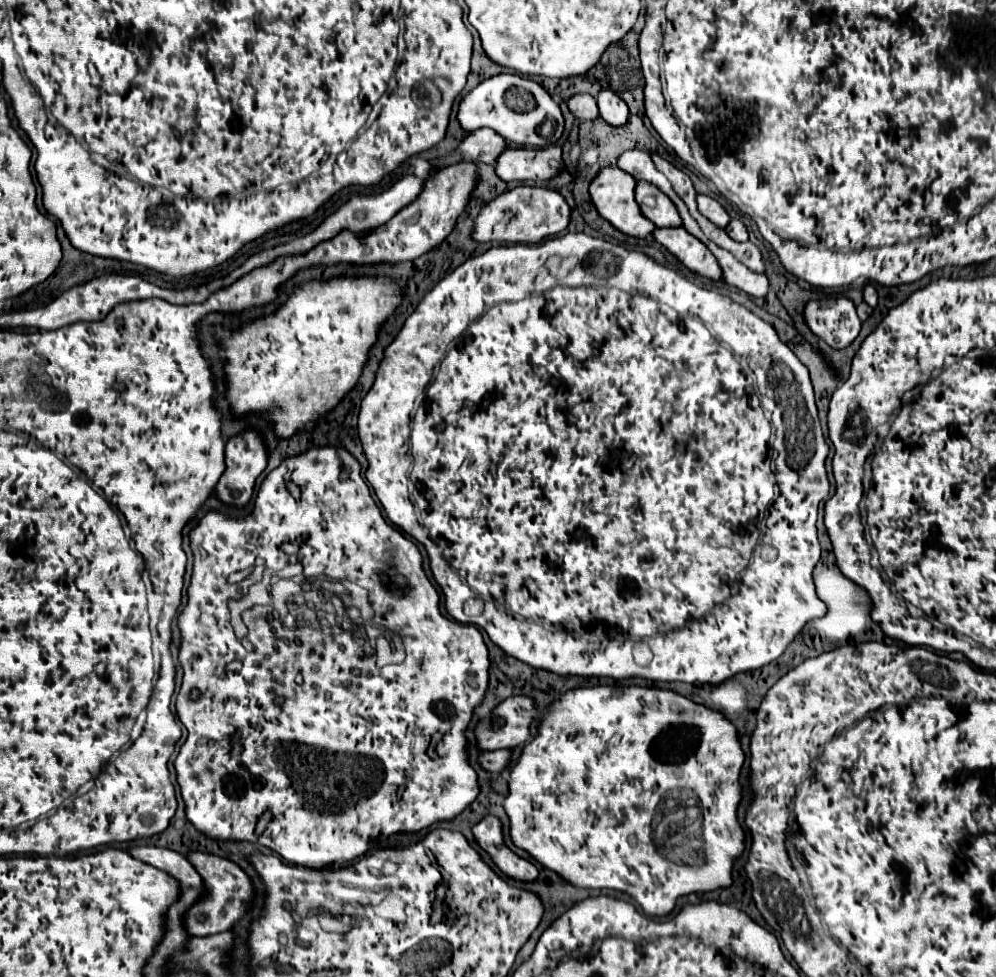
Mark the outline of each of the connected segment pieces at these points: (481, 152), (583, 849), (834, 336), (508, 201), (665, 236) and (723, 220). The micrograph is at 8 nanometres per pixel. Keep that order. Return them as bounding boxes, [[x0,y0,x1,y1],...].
[[457,129,507,165],[503,687,745,917],[803,297,861,349],[471,185,571,243],[653,227,721,281],[697,195,729,227]]

